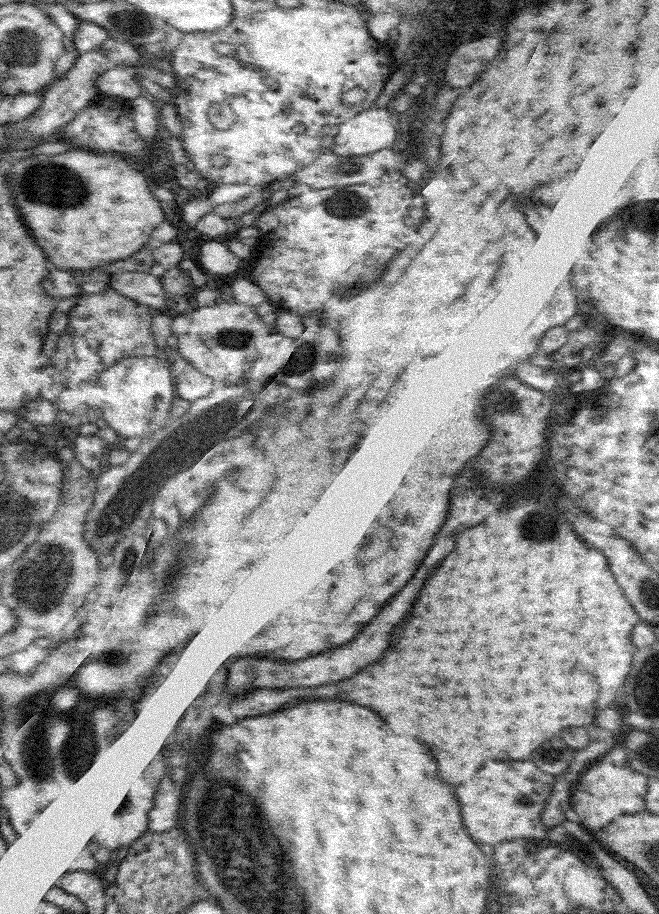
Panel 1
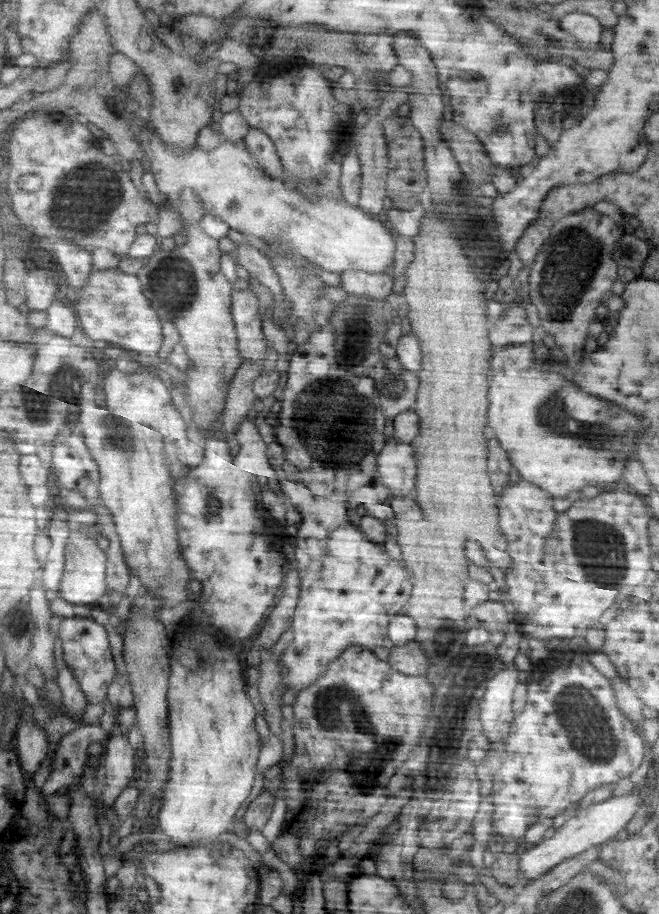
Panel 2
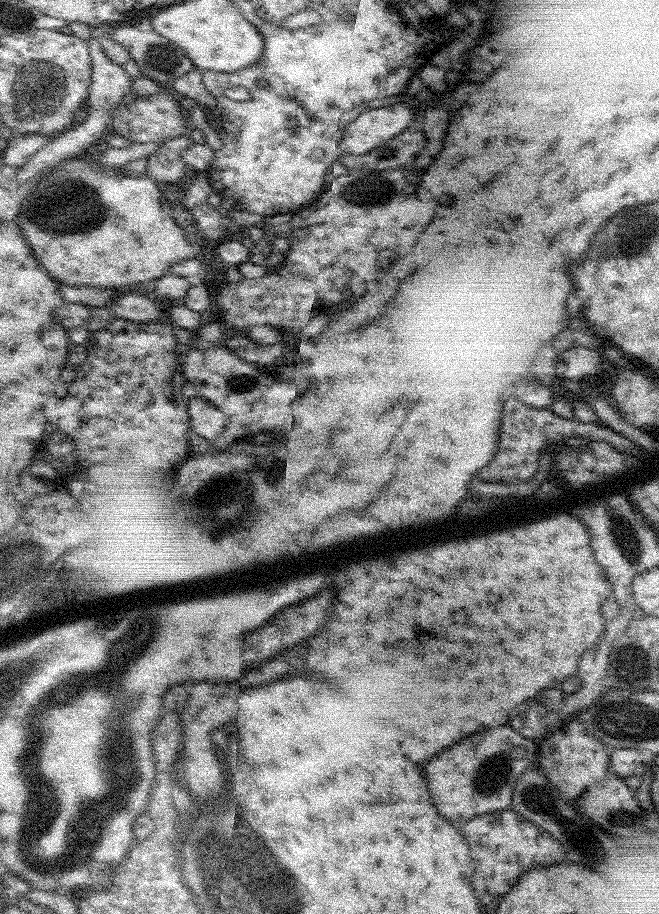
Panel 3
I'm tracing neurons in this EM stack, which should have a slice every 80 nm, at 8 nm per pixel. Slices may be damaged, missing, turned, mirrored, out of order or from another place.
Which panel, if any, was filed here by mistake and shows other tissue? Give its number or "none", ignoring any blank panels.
2

